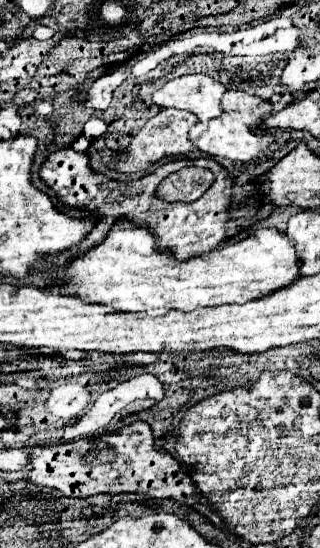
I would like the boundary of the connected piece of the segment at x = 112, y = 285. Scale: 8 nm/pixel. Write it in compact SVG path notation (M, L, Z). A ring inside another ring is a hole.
M119 220L103 244L95 246L89 250L85 256L75 258L69 268L65 266L59 270L63 280L59 280L55 290L67 296L77 296L87 302L97 302L97 304L107 304L115 308L117 312L141 312L147 316L163 316L169 310L181 310L181 312L191 312L195 308L203 306L221 306L221 304L245 304L249 300L265 298L289 284L293 284L301 272L301 260L295 254L293 240L279 232L277 228L261 228L255 230L249 238L229 244L225 248L189 258L187 262L177 262L169 252L157 250L155 248L155 238L149 230L133 226L129 220Z

